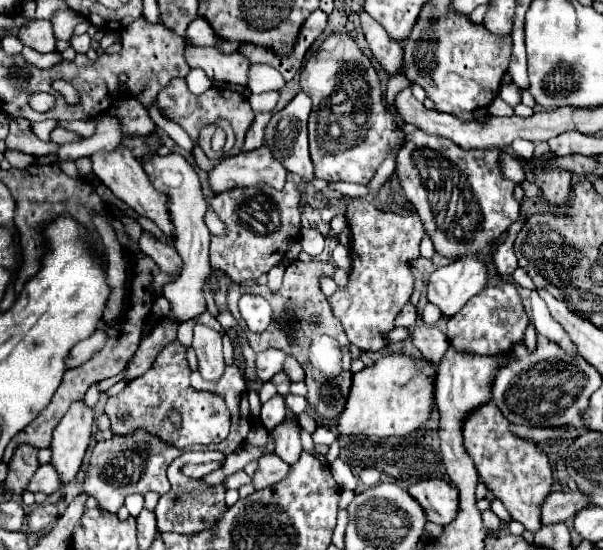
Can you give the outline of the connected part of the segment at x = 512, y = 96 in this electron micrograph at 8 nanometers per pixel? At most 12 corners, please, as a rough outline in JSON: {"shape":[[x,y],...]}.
{"shape":[[514,82],[500,88],[500,98],[516,106],[522,100],[522,90]]}

